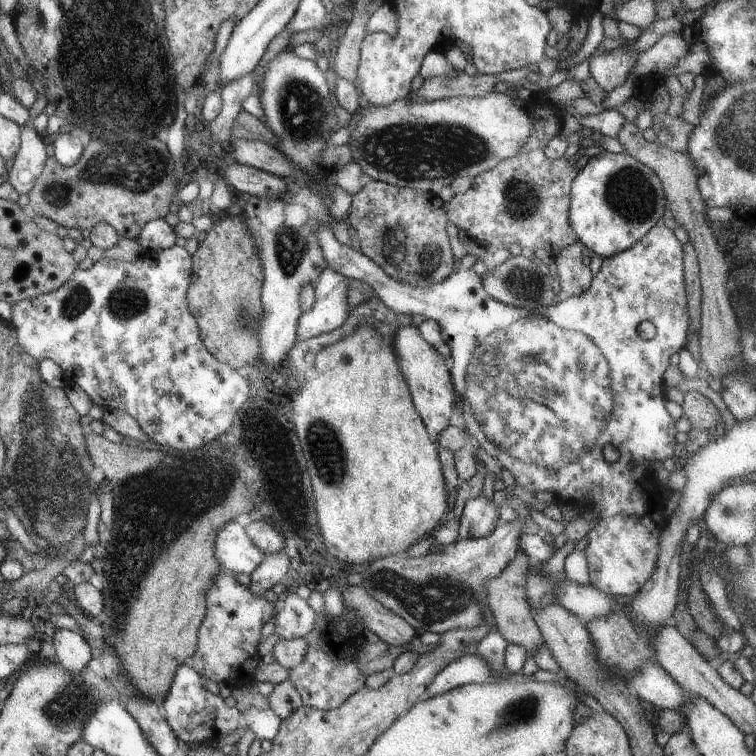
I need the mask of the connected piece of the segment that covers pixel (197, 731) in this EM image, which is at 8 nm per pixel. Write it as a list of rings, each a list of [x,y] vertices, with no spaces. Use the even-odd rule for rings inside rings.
[[[183,663],[175,672],[168,694],[165,699],[161,700],[159,706],[176,740],[181,740],[185,744],[217,740],[229,735],[242,724],[240,711],[236,707],[227,708],[223,699],[203,688],[201,676],[193,668]]]

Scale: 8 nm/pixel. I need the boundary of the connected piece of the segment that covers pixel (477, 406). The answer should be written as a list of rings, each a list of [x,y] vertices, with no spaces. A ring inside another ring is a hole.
[[[317,223],[313,230],[315,241],[329,269],[337,272],[345,279],[356,279],[367,284],[373,290],[374,295],[382,301],[382,304],[385,304],[393,313],[397,315],[409,314],[409,316],[422,314],[425,319],[433,320],[440,326],[442,340],[450,350],[451,362],[453,363],[451,368],[448,369],[455,387],[455,400],[453,402],[453,412],[451,412],[451,418],[449,418],[449,425],[457,426],[461,432],[466,429],[466,434],[470,436],[472,442],[485,449],[491,456],[495,456],[501,465],[513,475],[516,483],[521,484],[521,462],[519,461],[537,465],[525,464],[525,472],[537,476],[537,478],[533,478],[535,486],[523,486],[525,491],[535,494],[538,491],[547,490],[557,498],[557,502],[569,502],[573,505],[582,502],[583,495],[588,495],[589,502],[595,506],[594,517],[587,527],[587,532],[585,532],[585,535],[589,538],[584,549],[588,565],[588,584],[607,595],[634,596],[653,573],[658,554],[658,537],[666,526],[667,520],[667,516],[660,513],[663,506],[665,506],[666,500],[663,496],[659,496],[656,491],[657,486],[652,477],[653,473],[647,466],[648,462],[662,461],[667,457],[671,458],[676,444],[674,422],[663,407],[665,391],[662,385],[662,375],[669,367],[669,358],[678,353],[686,344],[690,326],[682,264],[682,244],[675,238],[674,232],[661,224],[656,225],[631,247],[612,256],[603,257],[601,268],[593,276],[586,292],[583,292],[580,296],[561,297],[559,303],[553,303],[553,306],[541,308],[541,314],[527,314],[527,312],[523,313],[516,307],[499,303],[490,298],[482,288],[482,280],[471,269],[461,267],[455,274],[449,274],[448,278],[429,287],[411,287],[405,283],[394,282],[369,258],[366,258],[360,252],[351,250],[349,246],[340,244],[333,236],[332,225],[333,223]],[[643,321],[650,322],[655,327],[655,336],[651,340],[641,340],[639,334],[637,334],[637,326]]]

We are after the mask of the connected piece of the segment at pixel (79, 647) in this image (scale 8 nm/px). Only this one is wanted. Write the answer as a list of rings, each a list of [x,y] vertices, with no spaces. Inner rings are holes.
[[[56,629],[53,634],[53,649],[55,649],[56,666],[61,671],[76,674],[86,668],[92,658],[92,650],[77,632],[68,629]]]

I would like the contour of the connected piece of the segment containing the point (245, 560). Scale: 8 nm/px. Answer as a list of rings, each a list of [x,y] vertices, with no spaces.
[[[230,519],[214,535],[212,545],[214,560],[235,575],[249,575],[263,561],[264,555],[252,546],[245,535],[244,528]]]

